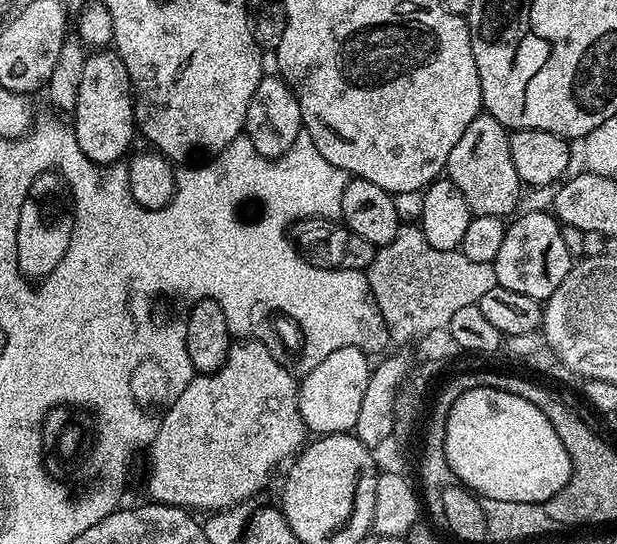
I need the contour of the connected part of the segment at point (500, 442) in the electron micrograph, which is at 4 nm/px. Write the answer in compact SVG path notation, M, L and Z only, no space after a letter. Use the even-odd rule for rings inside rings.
M496 387L464 391L453 403L445 449L452 472L482 499L543 504L565 487L573 473L569 453L543 411Z

